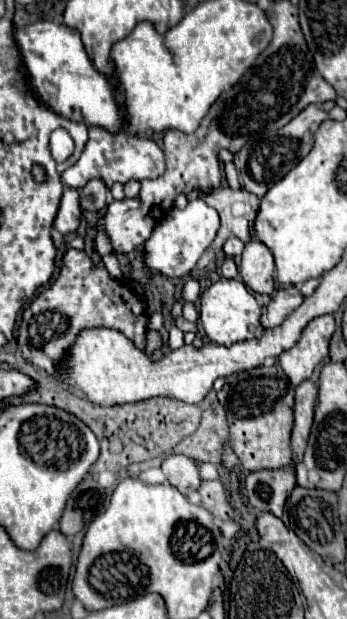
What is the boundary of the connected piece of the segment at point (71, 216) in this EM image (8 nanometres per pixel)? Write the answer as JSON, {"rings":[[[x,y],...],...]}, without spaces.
{"rings":[[[65,188],[63,198],[61,198],[61,206],[55,218],[55,230],[65,234],[71,234],[79,228],[81,224],[81,206],[79,206],[79,192],[73,188]]]}

